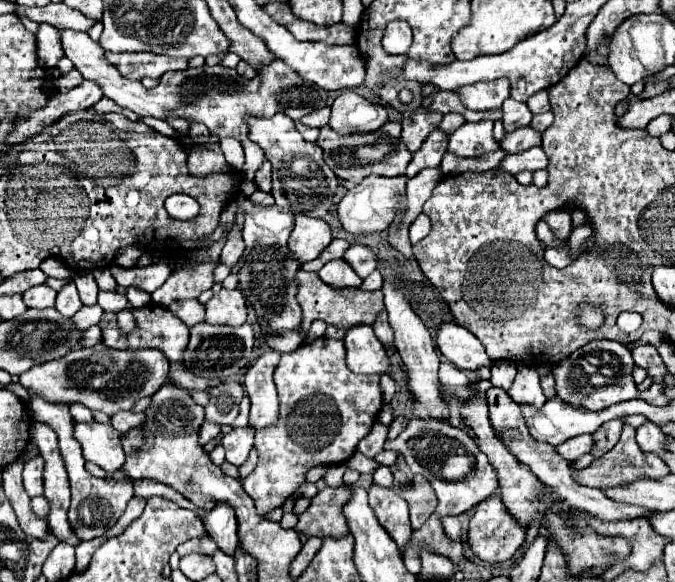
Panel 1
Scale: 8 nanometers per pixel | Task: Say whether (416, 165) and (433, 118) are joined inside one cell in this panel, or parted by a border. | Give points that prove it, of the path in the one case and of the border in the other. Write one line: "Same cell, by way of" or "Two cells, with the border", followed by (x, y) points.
Two cells, with the border (412, 153), (417, 152), (423, 145), (423, 142), (438, 129)

